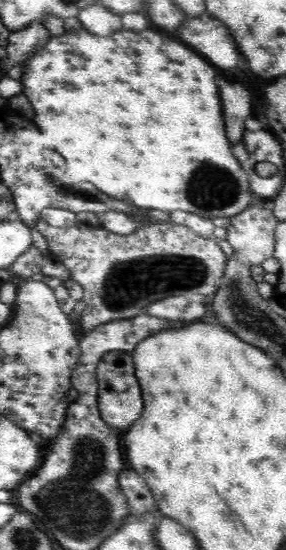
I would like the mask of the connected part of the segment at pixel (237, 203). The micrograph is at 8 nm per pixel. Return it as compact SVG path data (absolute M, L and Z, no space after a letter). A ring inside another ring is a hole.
M84 28L77 32L66 31L61 36L51 36L43 48L37 50L31 58L25 61L20 80L23 83L22 93L27 96L35 111L35 116L32 118L35 126L42 133L45 132L51 136L53 148L71 164L73 170L79 172L79 176L85 182L93 184L105 195L145 210L158 213L166 211L168 214L174 211L185 211L205 219L234 218L253 205L245 165L241 165L235 159L231 151L233 144L227 142L221 98L219 94L215 94L219 92L219 86L215 84L215 70L205 60L201 60L197 54L187 50L183 42L173 42L153 30L141 30L141 32L121 30L121 32L111 34L109 38L95 38L95 34L87 34Z

